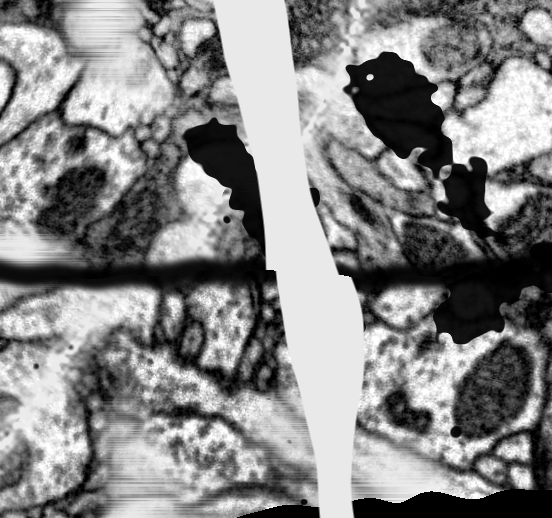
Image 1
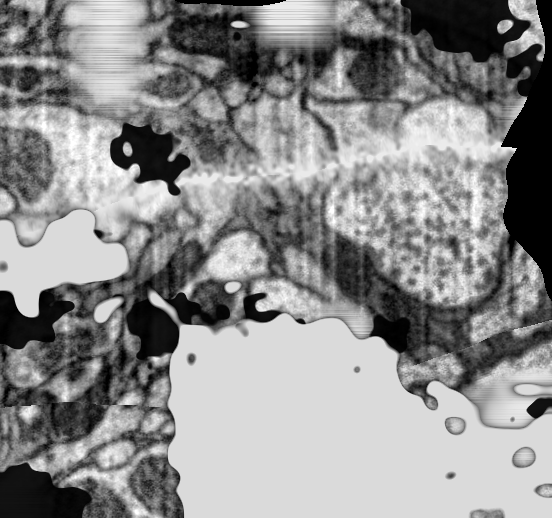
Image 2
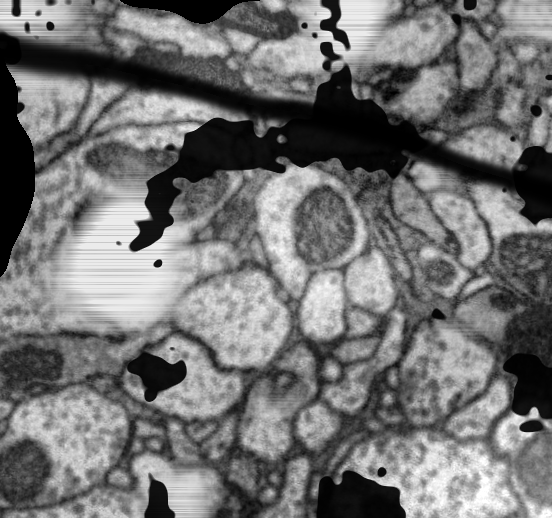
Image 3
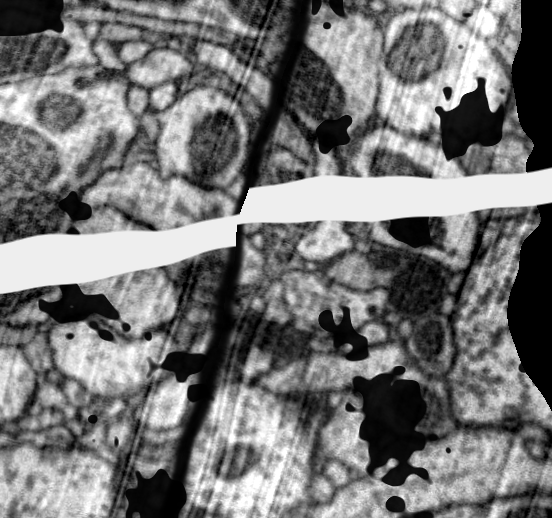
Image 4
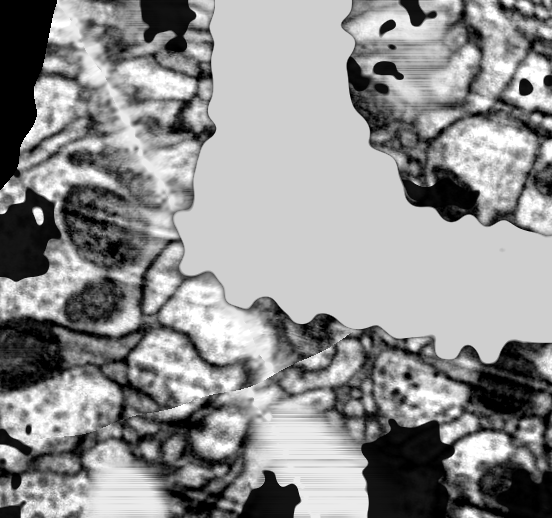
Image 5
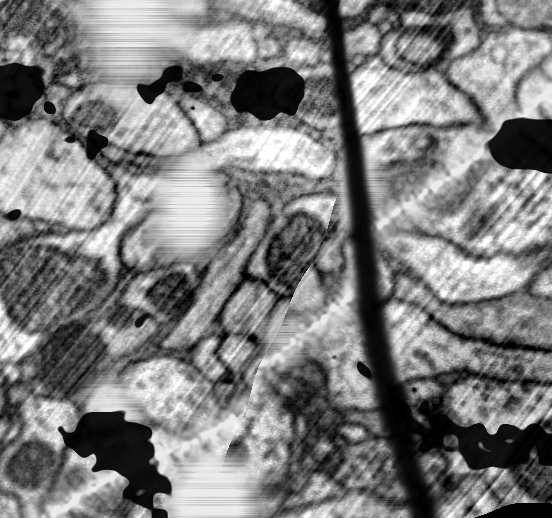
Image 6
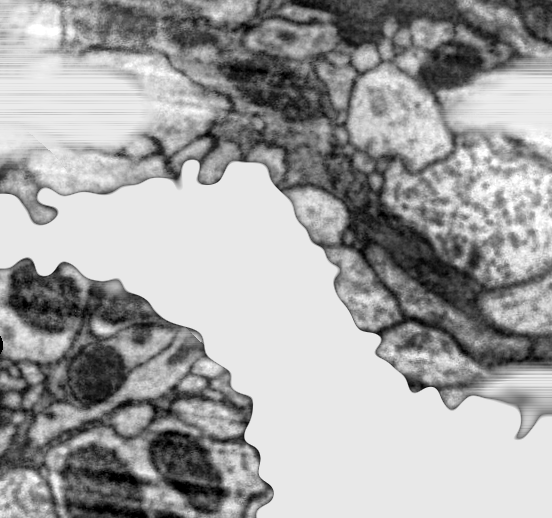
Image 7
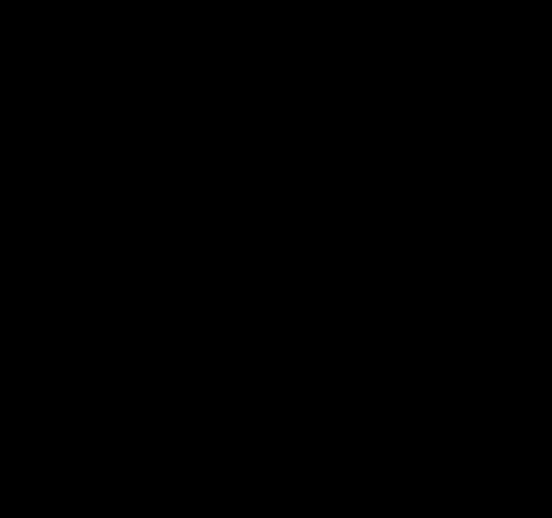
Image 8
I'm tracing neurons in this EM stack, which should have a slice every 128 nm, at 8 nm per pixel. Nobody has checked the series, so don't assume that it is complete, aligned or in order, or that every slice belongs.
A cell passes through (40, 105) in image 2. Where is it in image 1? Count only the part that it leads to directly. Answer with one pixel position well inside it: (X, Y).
(429, 50)

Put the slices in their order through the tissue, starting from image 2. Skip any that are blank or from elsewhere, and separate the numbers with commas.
2, 7, 1, 6, 3, 5, 4

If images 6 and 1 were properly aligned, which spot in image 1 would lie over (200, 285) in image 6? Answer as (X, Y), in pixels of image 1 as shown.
(389, 238)

